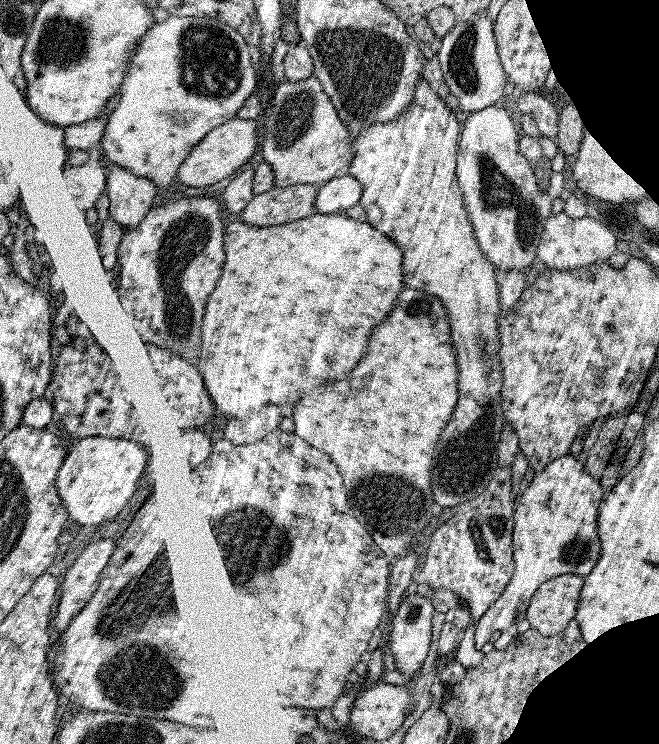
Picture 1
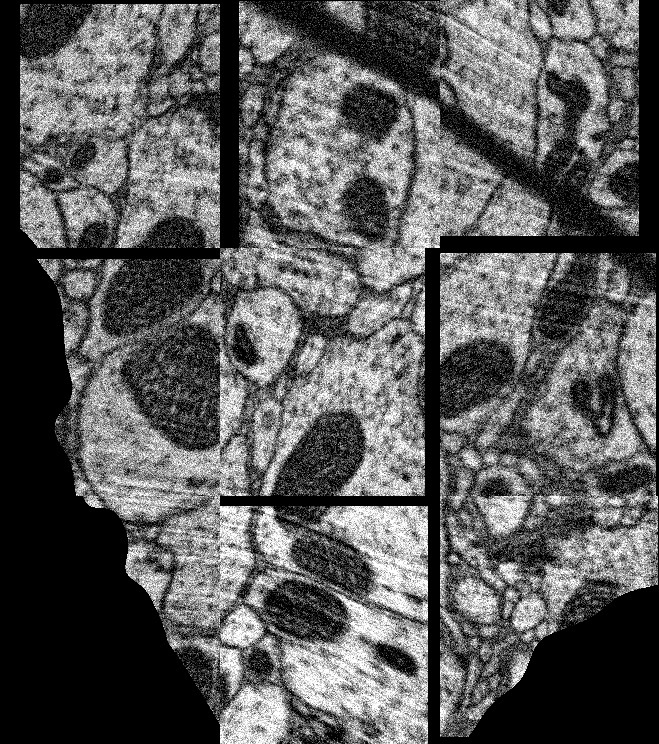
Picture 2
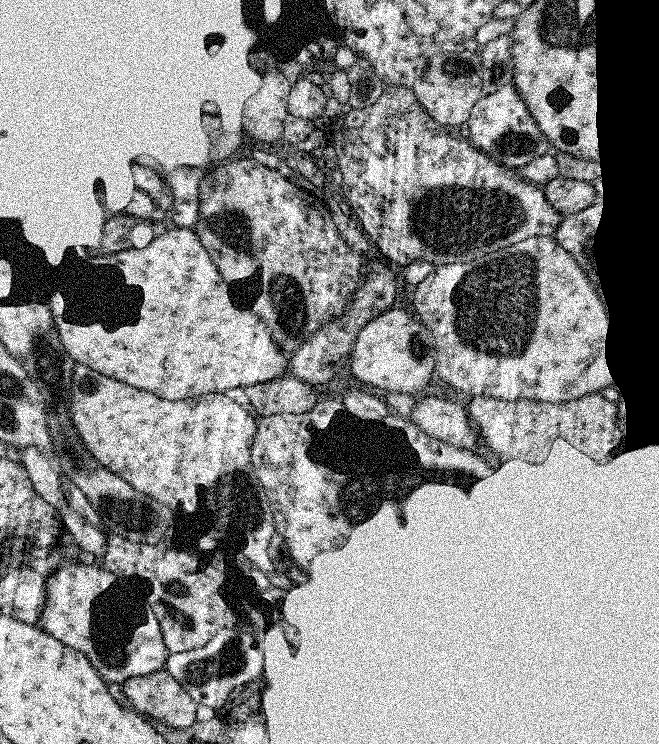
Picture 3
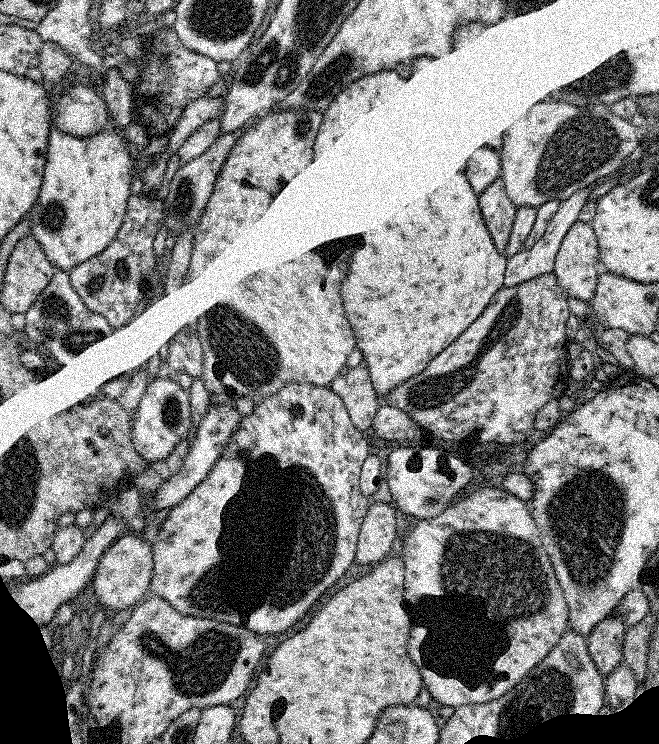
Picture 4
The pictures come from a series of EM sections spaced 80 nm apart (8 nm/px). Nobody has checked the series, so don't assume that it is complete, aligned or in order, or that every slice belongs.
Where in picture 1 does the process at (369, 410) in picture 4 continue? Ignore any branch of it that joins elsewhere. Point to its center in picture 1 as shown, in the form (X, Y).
(265, 419)

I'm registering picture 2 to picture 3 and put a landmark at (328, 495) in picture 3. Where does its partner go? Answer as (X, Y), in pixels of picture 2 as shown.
(366, 418)

